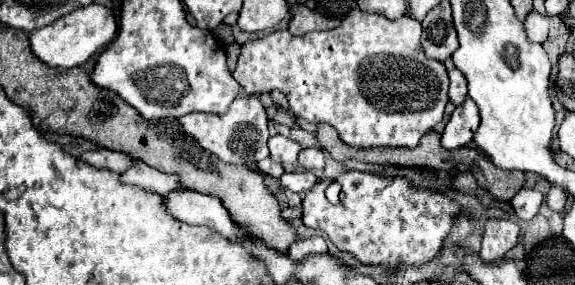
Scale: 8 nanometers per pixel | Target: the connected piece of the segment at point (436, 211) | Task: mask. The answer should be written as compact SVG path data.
M345 172L337 178L337 182L341 184L341 194L339 194L339 202L331 204L325 196L325 190L329 186L329 182L321 182L315 184L303 198L303 224L307 228L313 230L321 230L325 232L331 242L343 250L343 252L351 252L359 262L363 264L421 264L431 260L433 256L437 256L443 238L447 236L447 232L451 230L451 222L453 218L459 214L459 204L445 198L443 194L437 194L433 190L415 190L409 186L409 182L405 178L381 178L375 174L367 174L367 172Z

